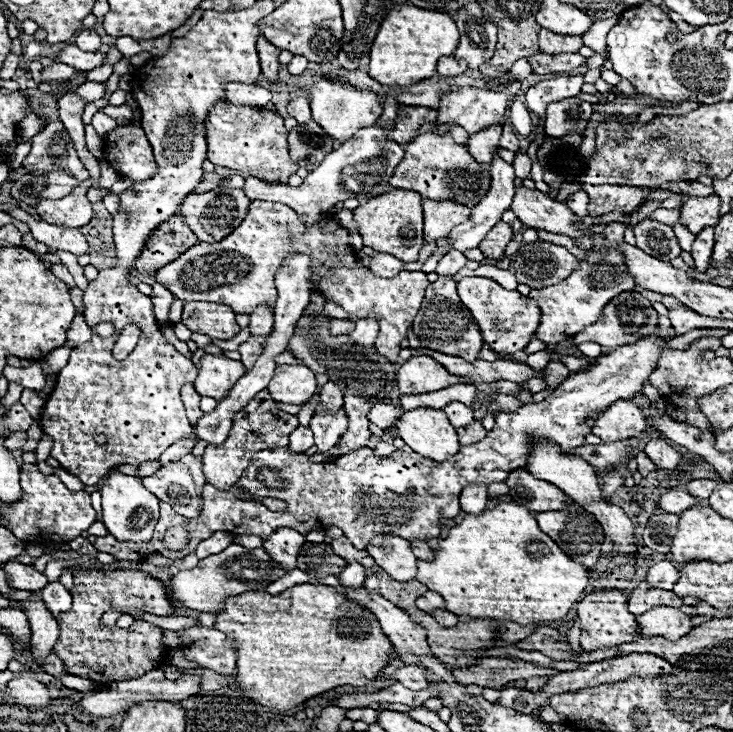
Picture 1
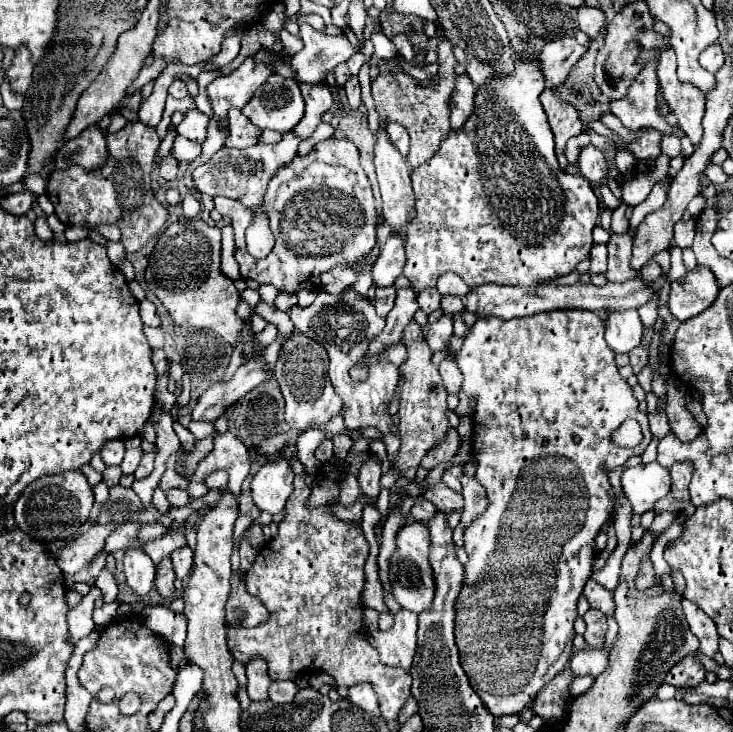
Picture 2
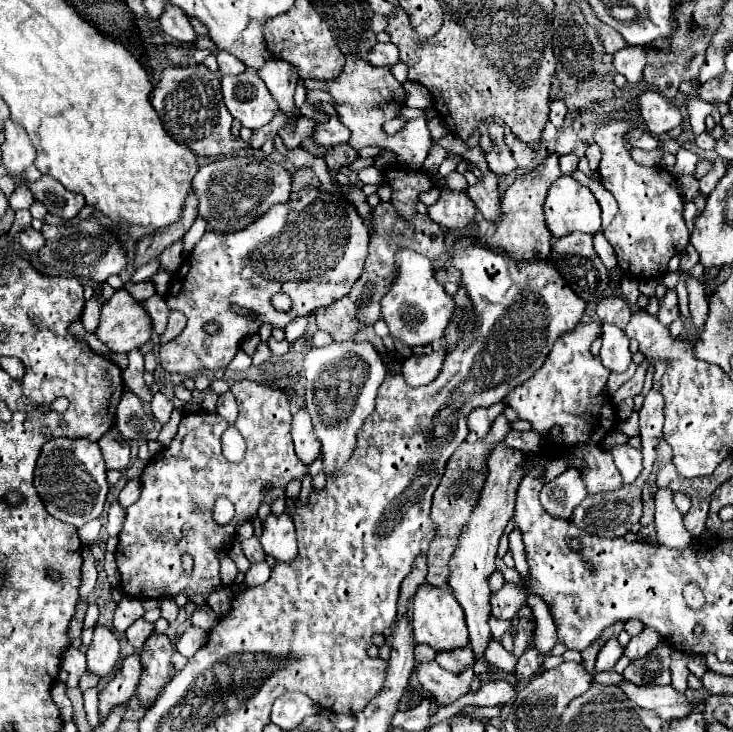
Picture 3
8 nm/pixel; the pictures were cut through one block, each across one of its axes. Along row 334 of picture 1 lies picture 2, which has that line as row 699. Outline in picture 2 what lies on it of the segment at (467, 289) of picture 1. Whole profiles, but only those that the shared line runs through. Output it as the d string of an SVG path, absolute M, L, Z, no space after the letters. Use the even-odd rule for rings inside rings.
M550 310L532 314L528 318L478 318L470 328L468 336L464 338L462 348L456 352L456 364L464 374L462 390L472 398L476 396L474 406L474 432L472 432L472 452L478 462L476 480L486 488L488 508L484 514L472 520L468 530L464 532L464 548L468 552L468 562L464 564L464 590L460 590L456 598L456 618L454 618L454 636L456 646L460 650L460 664L474 688L474 692L482 698L488 706L490 714L504 716L504 714L518 714L524 712L536 700L536 694L568 664L574 646L574 620L578 616L576 602L584 590L584 582L588 582L592 574L592 564L596 558L594 538L600 528L608 522L612 508L614 508L614 492L608 482L608 468L616 468L624 464L632 456L640 456L652 440L648 418L638 410L638 400L632 396L632 388L628 382L618 374L618 366L614 362L614 352L604 340L604 322L600 316L590 310ZM634 418L642 426L644 440L636 448L620 448L610 442L610 434L626 420ZM580 432L580 442L574 442L572 434Z

